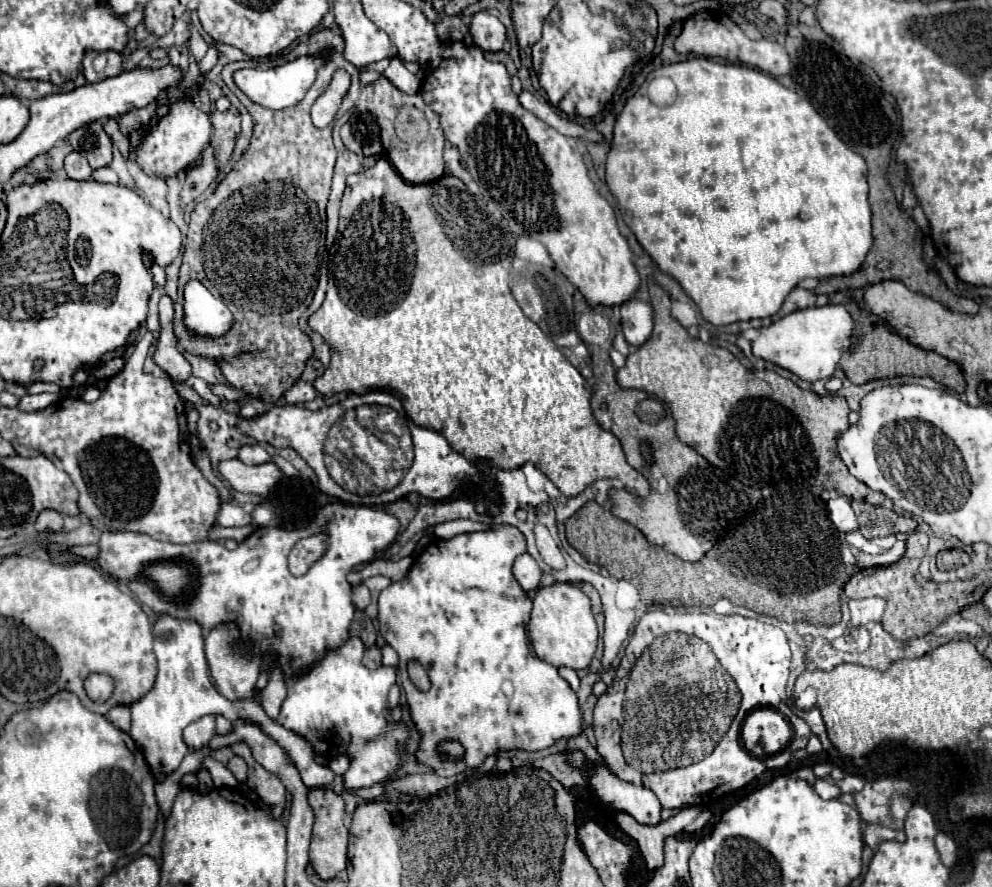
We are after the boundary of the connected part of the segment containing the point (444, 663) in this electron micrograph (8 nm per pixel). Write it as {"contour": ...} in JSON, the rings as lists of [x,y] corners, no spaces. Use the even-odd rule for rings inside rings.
{"contour":[[[495,525],[491,527],[491,531],[485,531],[485,533],[465,533],[465,535],[457,535],[453,539],[437,539],[433,541],[411,565],[409,573],[405,579],[397,581],[397,583],[391,583],[387,589],[381,591],[379,595],[379,633],[381,637],[385,637],[387,645],[391,645],[397,655],[399,655],[399,675],[401,675],[401,681],[403,681],[403,689],[407,693],[407,703],[409,703],[409,713],[417,725],[417,729],[421,731],[421,745],[419,745],[419,751],[417,751],[417,759],[423,761],[425,765],[433,767],[435,773],[439,775],[457,775],[457,773],[463,773],[465,769],[473,769],[477,765],[481,765],[485,761],[485,757],[497,753],[497,751],[509,751],[509,749],[527,749],[527,751],[539,751],[539,749],[545,749],[545,747],[551,747],[553,743],[557,743],[559,739],[571,739],[571,737],[579,737],[585,727],[583,727],[583,709],[579,705],[579,699],[577,699],[577,693],[571,689],[571,685],[557,673],[557,669],[545,661],[541,661],[529,639],[527,639],[527,631],[525,631],[525,625],[529,621],[529,613],[531,613],[531,601],[527,597],[527,593],[521,589],[521,585],[515,581],[513,573],[511,573],[511,565],[513,565],[513,559],[517,555],[525,553],[525,537],[521,535],[519,529],[515,527],[509,527],[509,525]],[[411,659],[417,659],[429,673],[429,679],[431,679],[431,689],[429,691],[419,691],[409,675],[407,675],[407,661]],[[447,739],[451,741],[459,741],[465,749],[465,755],[457,761],[457,759],[447,759],[439,753],[439,745],[445,743]]]}

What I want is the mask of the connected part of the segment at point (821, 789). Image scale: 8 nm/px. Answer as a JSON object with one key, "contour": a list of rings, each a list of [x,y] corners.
{"contour":[[[817,779],[813,787],[815,787],[817,795],[823,799],[839,799],[841,797],[841,789],[835,783],[829,783],[825,779]]]}

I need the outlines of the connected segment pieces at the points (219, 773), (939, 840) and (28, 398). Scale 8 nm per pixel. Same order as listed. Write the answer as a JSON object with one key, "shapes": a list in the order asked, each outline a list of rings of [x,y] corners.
{"shapes":[[[[207,756],[205,759],[203,759],[201,767],[206,768],[210,772],[216,788],[234,788],[238,784],[238,781],[227,769],[227,767],[216,761],[211,756]]],[[[939,831],[937,837],[935,837],[935,845],[937,845],[937,851],[941,855],[943,865],[945,867],[953,867],[955,859],[957,859],[957,845],[955,845],[955,841],[949,835],[945,835],[943,831]]],[[[41,393],[41,395],[25,395],[19,403],[21,411],[39,411],[49,407],[51,403],[55,403],[59,399],[59,395],[55,393]]]]}

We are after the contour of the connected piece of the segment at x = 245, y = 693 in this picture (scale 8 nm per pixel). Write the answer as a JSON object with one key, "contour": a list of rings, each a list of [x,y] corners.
{"contour":[[[221,625],[213,631],[205,633],[205,655],[207,655],[207,663],[211,669],[211,677],[215,681],[217,691],[231,701],[239,701],[239,699],[255,699],[261,701],[261,691],[257,689],[257,677],[259,677],[259,659],[247,659],[245,655],[235,655],[229,649],[229,641],[237,639],[239,631],[235,625]]]}

